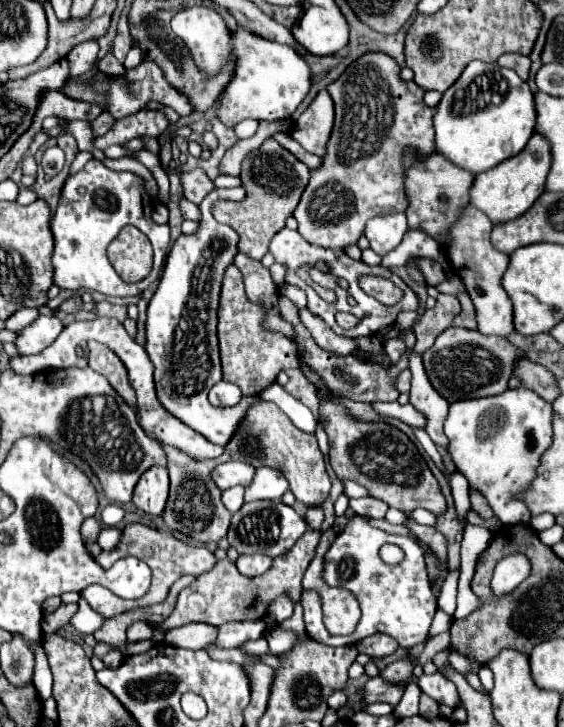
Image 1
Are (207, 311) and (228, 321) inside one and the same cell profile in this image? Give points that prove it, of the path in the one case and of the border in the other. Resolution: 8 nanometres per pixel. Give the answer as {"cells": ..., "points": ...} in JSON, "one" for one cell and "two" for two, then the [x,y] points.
{"cells":"two","points":[[222,364],[220,361],[220,348],[217,330],[218,309],[220,306],[220,295],[225,270],[229,266],[233,265]]}

